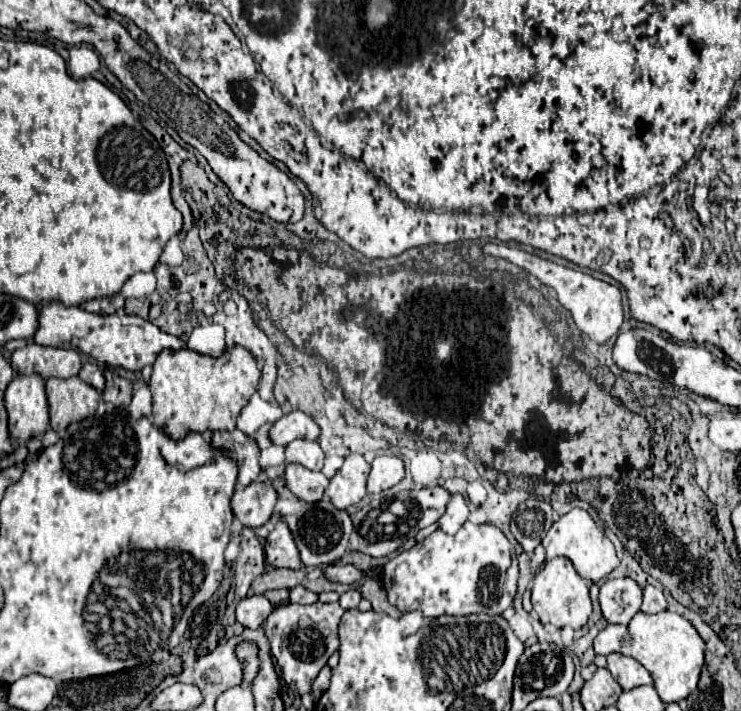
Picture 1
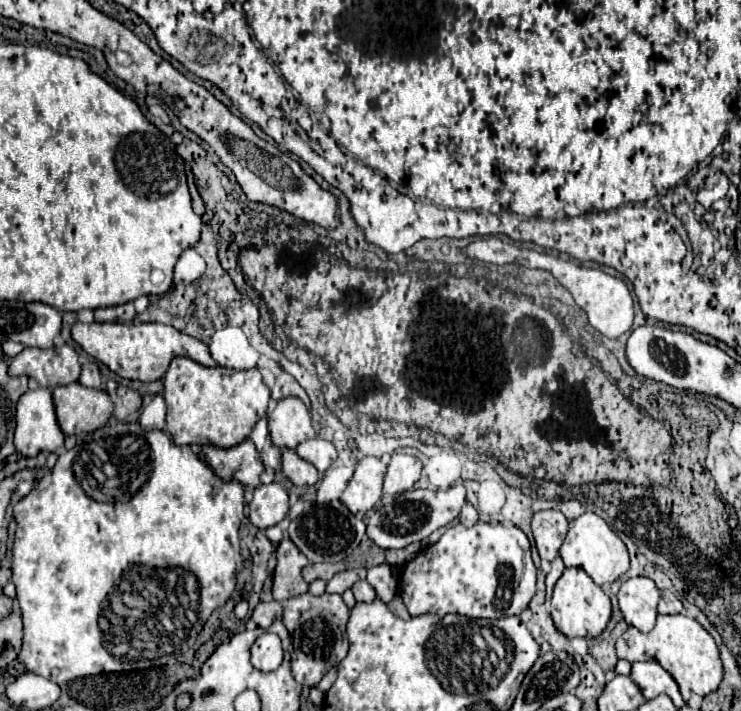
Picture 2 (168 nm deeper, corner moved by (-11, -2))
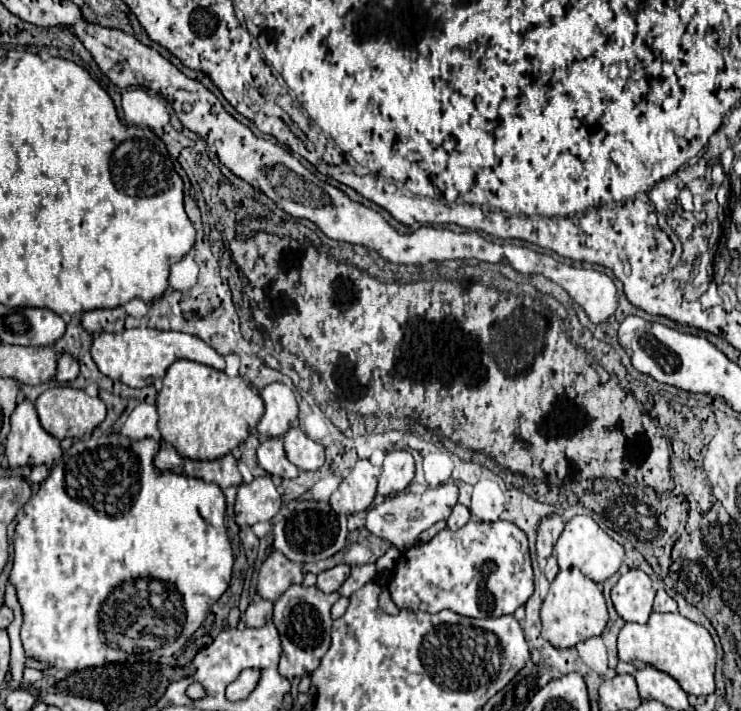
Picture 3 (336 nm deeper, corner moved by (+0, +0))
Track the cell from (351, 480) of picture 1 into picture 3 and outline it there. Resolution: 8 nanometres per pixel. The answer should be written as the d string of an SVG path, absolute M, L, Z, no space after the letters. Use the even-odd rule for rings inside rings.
M359 460L329 498L331 508L337 514L355 514L367 510L375 498L379 476L381 468L373 466L369 460Z

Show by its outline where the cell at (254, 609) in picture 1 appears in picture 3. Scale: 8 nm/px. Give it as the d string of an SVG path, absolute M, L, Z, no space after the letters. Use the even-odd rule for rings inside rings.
M269 600L249 604L249 608L245 612L245 622L249 628L261 628L271 618L271 612L273 612L273 602L269 602Z

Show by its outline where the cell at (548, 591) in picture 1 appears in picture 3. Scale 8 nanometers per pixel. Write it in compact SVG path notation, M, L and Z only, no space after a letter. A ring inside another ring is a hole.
M577 568L557 574L541 606L541 626L543 626L541 634L551 646L573 648L577 642L583 642L593 636L601 636L607 626L607 620L609 614L605 606L602 583L589 580Z

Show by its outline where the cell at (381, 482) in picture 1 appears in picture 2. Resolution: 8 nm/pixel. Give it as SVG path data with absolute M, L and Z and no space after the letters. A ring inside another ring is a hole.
M394 454L384 478L386 494L402 494L410 490L420 478L422 462L412 454Z

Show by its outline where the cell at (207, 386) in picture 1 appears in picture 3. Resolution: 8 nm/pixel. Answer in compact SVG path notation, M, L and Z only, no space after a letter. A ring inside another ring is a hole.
M177 360L163 378L163 388L157 396L157 412L161 438L183 458L217 460L245 444L265 410L257 390L241 376L231 378L211 366L193 360Z

